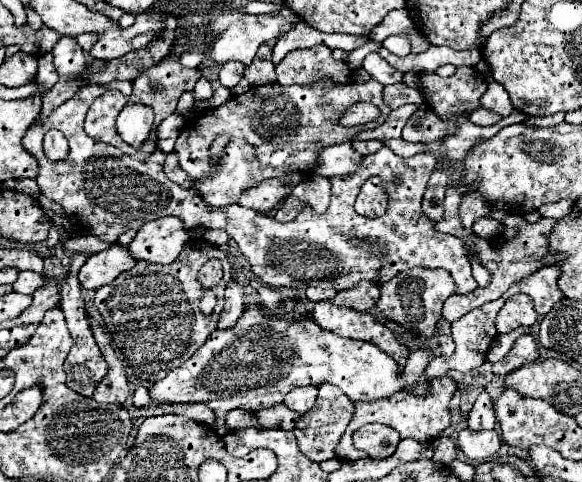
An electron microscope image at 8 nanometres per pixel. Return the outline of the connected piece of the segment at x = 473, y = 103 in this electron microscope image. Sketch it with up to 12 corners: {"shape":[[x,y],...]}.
{"shape":[[473,67],[451,77],[421,71],[429,107],[441,119],[481,105],[485,77]]}

